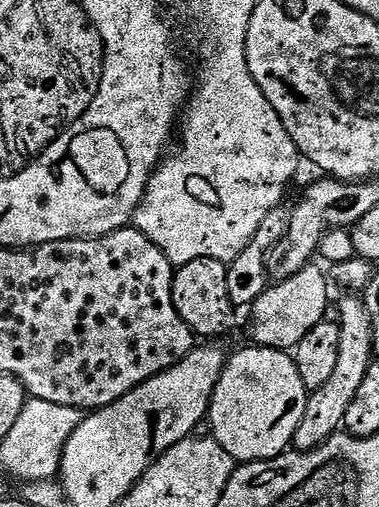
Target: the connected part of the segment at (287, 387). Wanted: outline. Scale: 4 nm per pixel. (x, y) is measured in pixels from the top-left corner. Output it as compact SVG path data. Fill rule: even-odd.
M248 346L228 356L207 416L212 438L241 465L261 463L290 450L311 394L303 385L290 352Z

